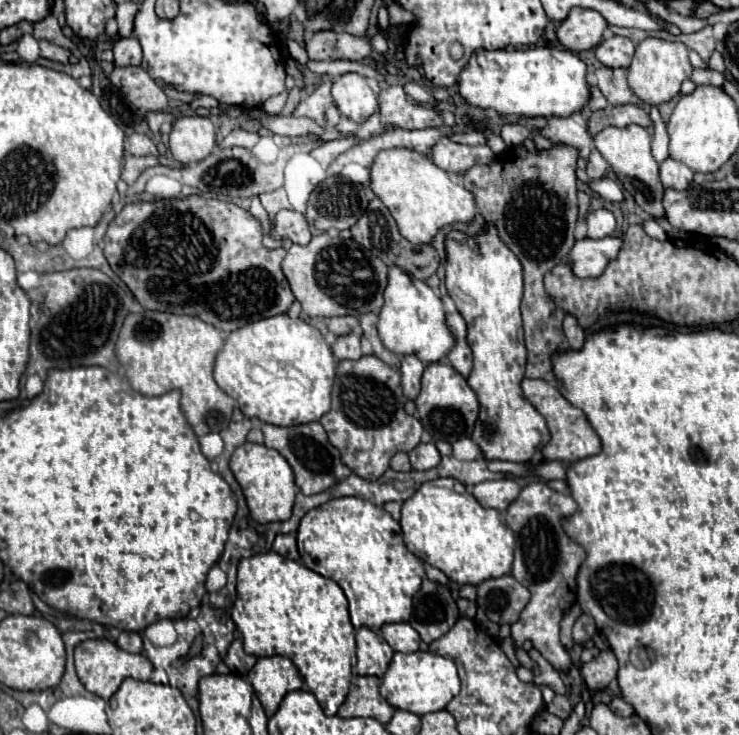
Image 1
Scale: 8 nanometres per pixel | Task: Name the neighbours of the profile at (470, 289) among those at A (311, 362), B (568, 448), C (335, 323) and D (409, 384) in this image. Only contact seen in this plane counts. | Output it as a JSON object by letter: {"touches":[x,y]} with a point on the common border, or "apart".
{"A":"apart","B":{"touches":[540,414]},"C":"apart","D":"apart"}

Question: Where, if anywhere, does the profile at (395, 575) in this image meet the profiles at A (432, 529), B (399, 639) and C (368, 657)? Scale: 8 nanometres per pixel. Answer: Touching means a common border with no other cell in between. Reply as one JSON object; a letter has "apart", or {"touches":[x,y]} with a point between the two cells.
{"A":{"touches":[406,545]},"B":{"touches":[392,622]},"C":{"touches":[368,628]}}

